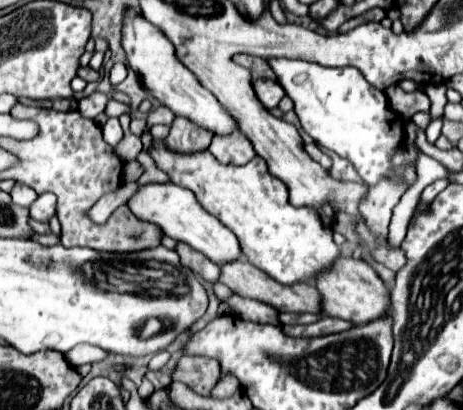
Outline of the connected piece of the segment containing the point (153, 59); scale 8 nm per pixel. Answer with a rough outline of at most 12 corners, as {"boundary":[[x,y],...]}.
{"boundary":[[143,16],[123,48],[145,90],[215,136],[237,120]]}

